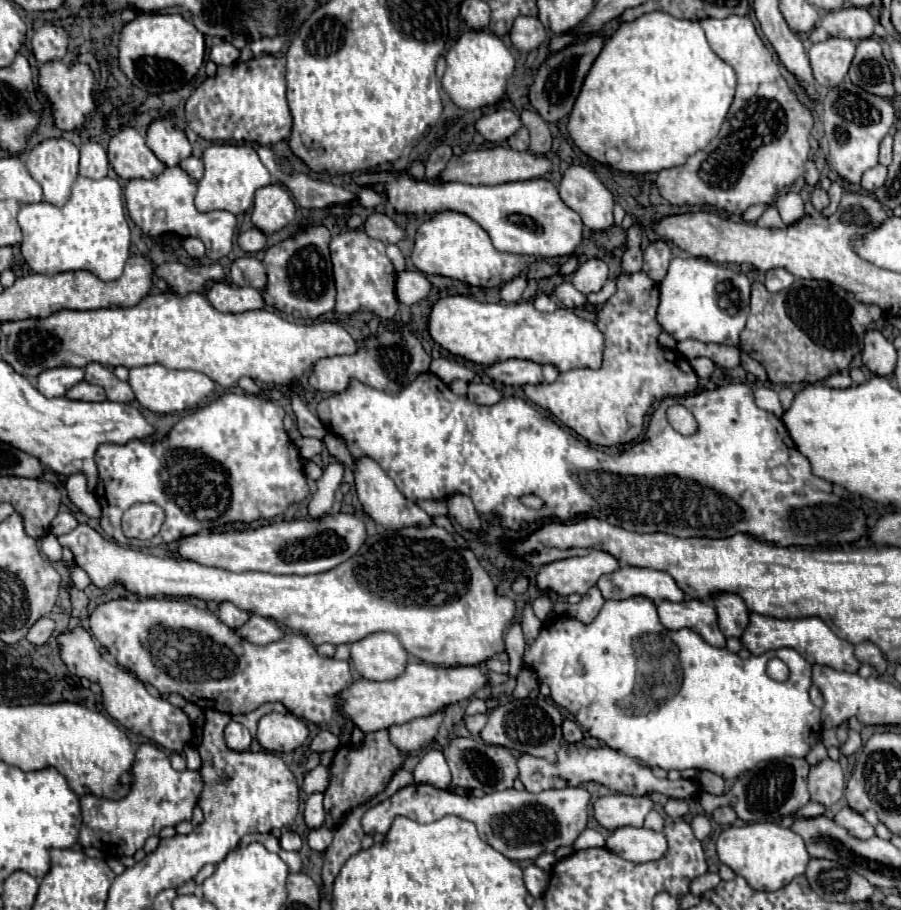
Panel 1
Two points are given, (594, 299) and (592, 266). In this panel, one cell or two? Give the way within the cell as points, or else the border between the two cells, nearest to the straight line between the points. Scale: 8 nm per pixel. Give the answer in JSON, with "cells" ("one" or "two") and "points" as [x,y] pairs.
{"cells":"two","points":[[586,296],[589,296],[591,293],[598,293],[599,291],[601,291],[601,289],[607,284],[610,277]]}

